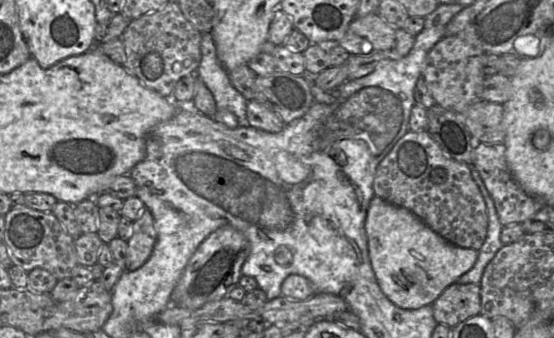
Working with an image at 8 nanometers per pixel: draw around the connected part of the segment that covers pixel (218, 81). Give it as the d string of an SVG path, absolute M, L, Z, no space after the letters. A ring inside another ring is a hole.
M203 32L201 61L196 70L197 76L214 97L217 110L224 109L232 112L237 117L239 126L248 126L247 100L231 84L228 72L217 57L211 33Z

